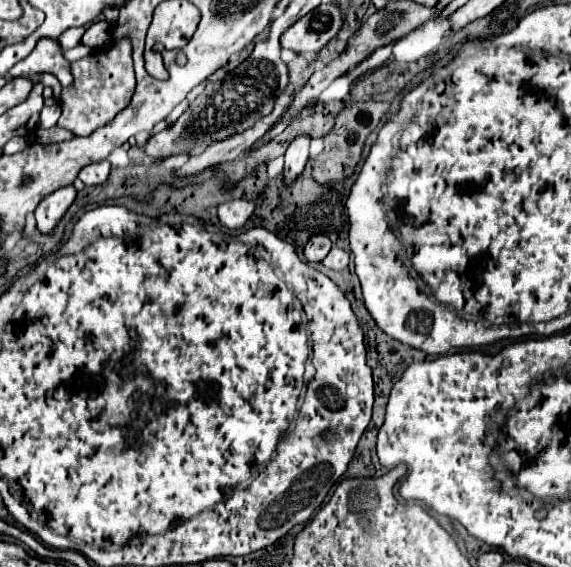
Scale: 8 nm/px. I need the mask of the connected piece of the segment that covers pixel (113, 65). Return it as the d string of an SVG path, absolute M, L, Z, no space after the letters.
M123 38L107 50L97 50L91 56L73 62L71 72L73 72L73 84L63 88L61 92L63 114L59 126L75 132L77 136L89 136L97 128L109 124L117 116L117 112L121 112L129 104L133 96L135 72L129 40Z

